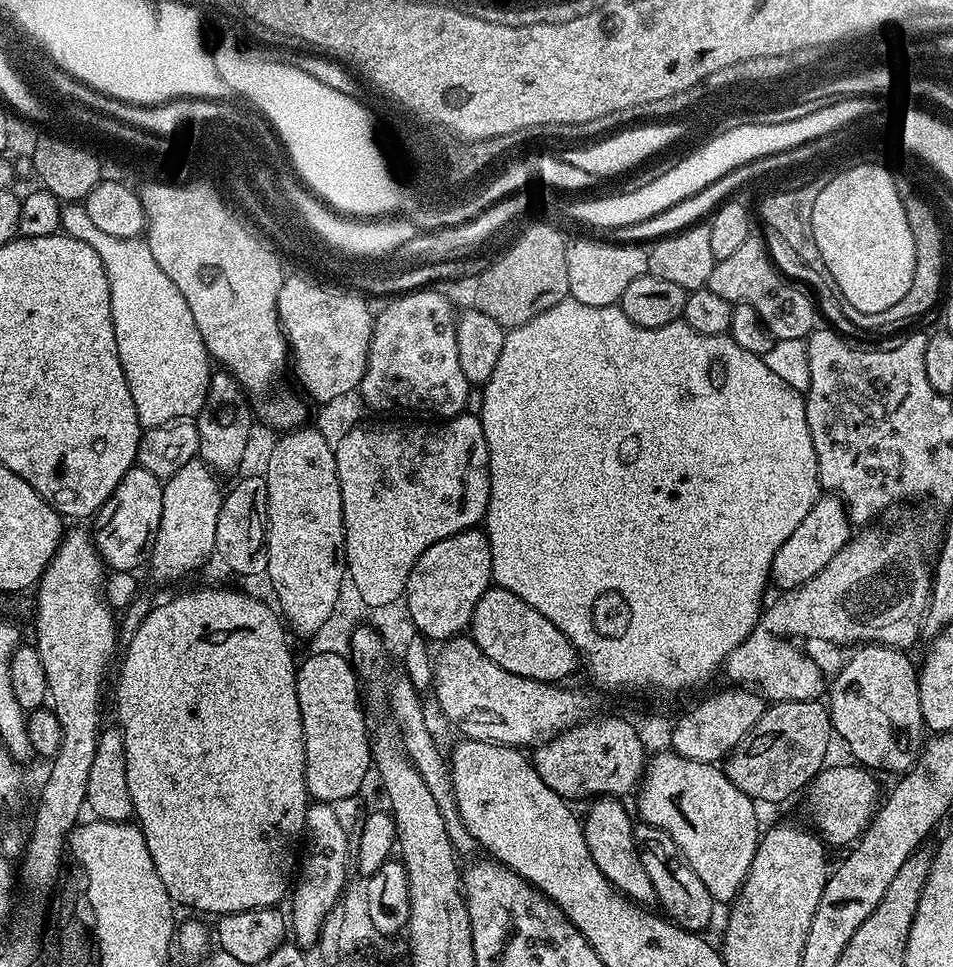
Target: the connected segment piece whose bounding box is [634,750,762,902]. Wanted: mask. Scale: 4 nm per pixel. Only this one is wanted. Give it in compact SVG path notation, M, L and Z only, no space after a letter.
M671 750L660 752L657 756L649 755L644 765L644 777L639 782L635 793L635 811L640 811L639 819L650 827L664 831L677 844L677 850L690 870L702 880L716 902L731 902L740 893L746 882L746 874L750 870L750 862L754 862L756 848L760 844L762 827L756 817L757 801L751 800L730 778L726 778L723 767L716 764L694 762L690 758L682 758Z

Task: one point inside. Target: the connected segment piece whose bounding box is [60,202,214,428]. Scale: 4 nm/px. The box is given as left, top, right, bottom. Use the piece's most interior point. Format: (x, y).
(165, 361)

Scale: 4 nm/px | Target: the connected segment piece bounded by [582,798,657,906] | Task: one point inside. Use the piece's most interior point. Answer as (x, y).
(609, 830)

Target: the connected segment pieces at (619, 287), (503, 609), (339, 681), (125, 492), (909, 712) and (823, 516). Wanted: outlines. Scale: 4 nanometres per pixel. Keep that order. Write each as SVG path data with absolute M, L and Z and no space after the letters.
M572 240L566 250L566 278L568 279L569 297L586 306L610 306L619 305L622 294L634 282L634 278L642 278L649 275L648 248L636 242L611 242L603 244L600 240Z
M493 586L482 594L478 606L474 606L474 614L470 625L472 641L490 658L502 666L502 670L510 670L510 674L518 674L522 678L537 680L543 684L564 682L568 675L578 668L578 653L570 638L550 622L534 606L522 602L518 594L510 594L510 590Z
M313 651L310 656L303 661L299 661L296 669L296 689L298 690L298 710L302 714L302 734L304 735L304 753L306 762L304 763L304 773L306 774L306 786L308 787L309 797L313 801L323 802L326 804L335 804L340 799L350 799L359 793L363 786L363 779L369 769L373 767L372 763L372 742L370 739L370 724L364 721L364 708L360 705L360 696L362 700L361 681L356 675L356 669L352 666L352 661L347 655L339 656L338 654L318 653Z
M133 466L96 513L96 549L109 569L132 572L143 560L145 563L151 557L154 538L158 534L158 522L162 522L163 489L163 483L157 476L150 474L150 470Z
M862 644L851 649L848 661L840 668L836 677L831 677L826 688L826 707L832 720L832 730L844 739L846 747L852 751L851 759L857 765L869 770L881 768L884 772L903 774L911 771L920 757L920 750L926 743L926 729L922 718L922 706L918 698L917 665L912 664L907 651L888 648L885 644Z
M831 494L817 496L814 506L810 506L810 514L806 514L806 518L798 522L794 534L790 534L790 538L778 546L778 554L774 554L772 563L771 583L777 584L777 589L787 590L810 582L810 578L814 578L814 574L825 568L830 558L834 558L834 554L838 554L838 550L848 544L848 528L850 529L848 512L840 498Z

